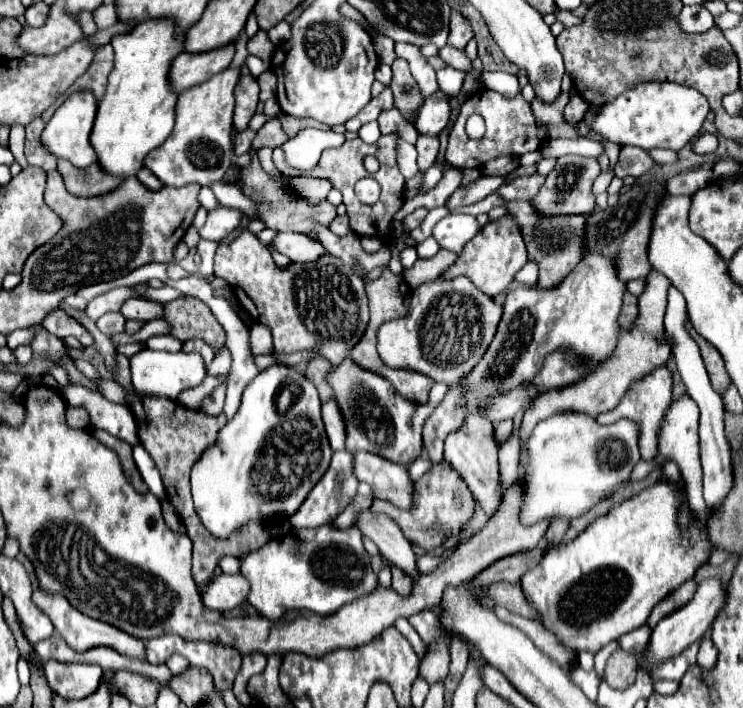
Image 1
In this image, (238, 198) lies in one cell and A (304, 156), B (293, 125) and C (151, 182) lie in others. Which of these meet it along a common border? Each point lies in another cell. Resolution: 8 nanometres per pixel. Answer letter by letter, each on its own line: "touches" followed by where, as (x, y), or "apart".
A: apart
B: apart
C: apart

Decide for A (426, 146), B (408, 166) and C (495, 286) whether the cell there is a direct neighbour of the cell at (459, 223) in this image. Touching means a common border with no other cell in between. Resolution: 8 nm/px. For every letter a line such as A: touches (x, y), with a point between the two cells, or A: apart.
A: apart
B: apart
C: touches (468, 241)

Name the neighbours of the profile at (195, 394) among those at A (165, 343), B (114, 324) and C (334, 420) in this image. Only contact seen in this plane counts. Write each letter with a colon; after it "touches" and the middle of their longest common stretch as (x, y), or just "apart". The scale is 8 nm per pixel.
A: apart
B: apart
C: apart

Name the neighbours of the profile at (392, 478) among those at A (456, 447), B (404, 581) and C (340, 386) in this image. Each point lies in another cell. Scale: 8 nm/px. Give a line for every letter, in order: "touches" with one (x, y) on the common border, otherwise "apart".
A: apart
B: apart
C: touches (381, 456)

